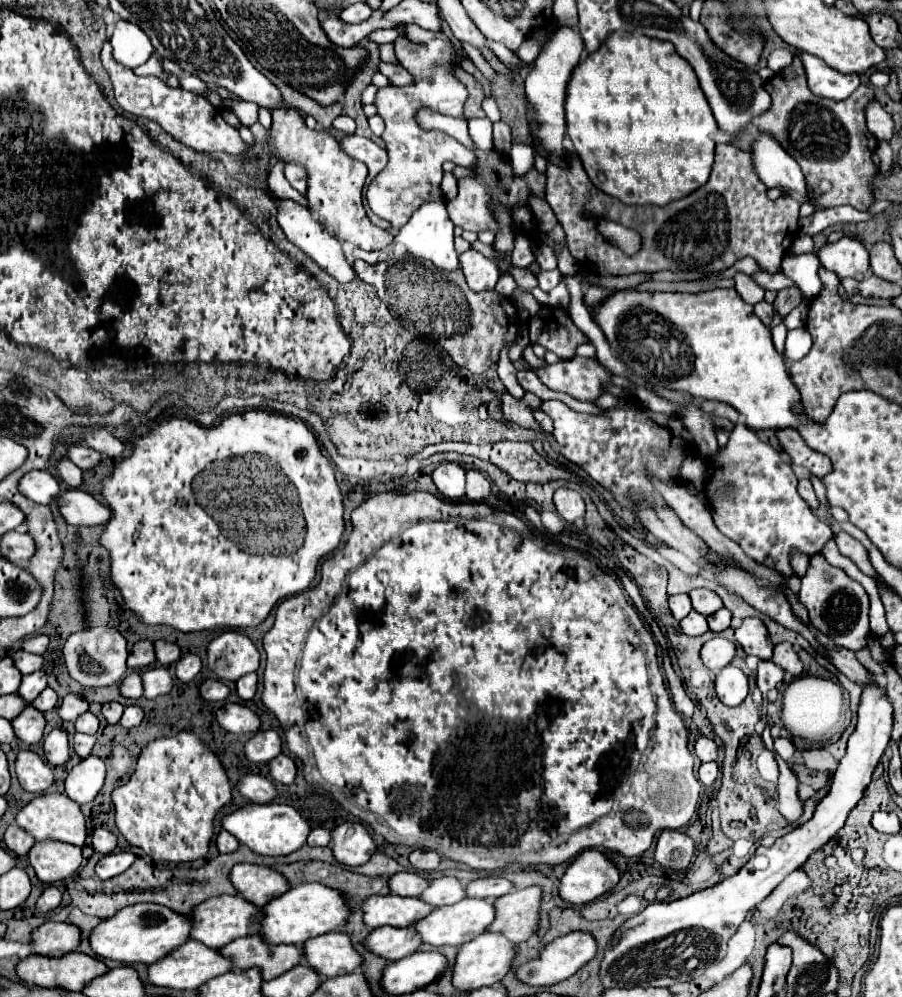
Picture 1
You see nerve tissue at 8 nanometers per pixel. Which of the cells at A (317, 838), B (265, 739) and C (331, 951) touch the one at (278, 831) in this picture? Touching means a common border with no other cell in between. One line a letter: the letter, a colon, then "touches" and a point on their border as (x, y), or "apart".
A: touches (307, 835)
B: apart
C: apart

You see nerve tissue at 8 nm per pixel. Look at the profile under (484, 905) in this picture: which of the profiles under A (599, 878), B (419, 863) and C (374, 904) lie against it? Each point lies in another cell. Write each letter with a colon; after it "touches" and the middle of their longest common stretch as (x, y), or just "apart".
A: apart
B: apart
C: touches (424, 916)

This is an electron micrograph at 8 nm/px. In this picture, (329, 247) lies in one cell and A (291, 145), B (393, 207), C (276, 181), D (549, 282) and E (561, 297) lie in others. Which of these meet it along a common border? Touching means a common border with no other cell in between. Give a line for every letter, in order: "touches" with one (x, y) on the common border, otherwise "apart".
A: touches (322, 224)
B: apart
C: touches (292, 200)
D: apart
E: apart

